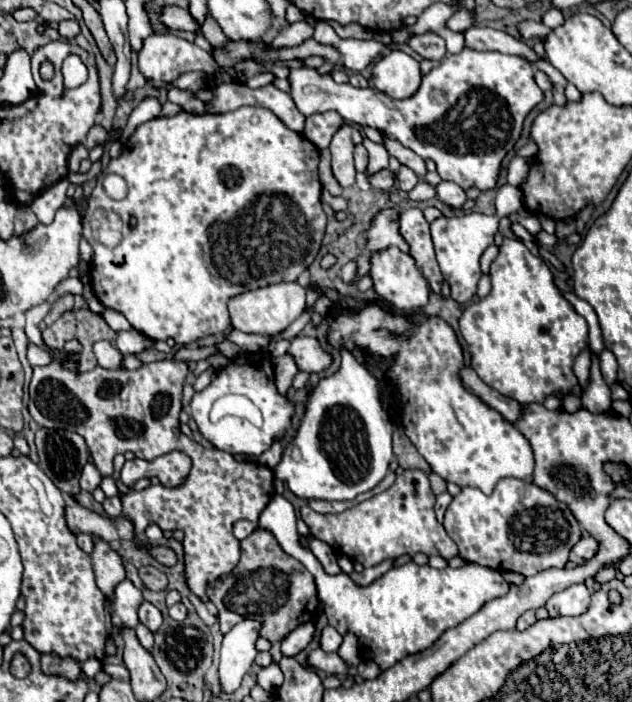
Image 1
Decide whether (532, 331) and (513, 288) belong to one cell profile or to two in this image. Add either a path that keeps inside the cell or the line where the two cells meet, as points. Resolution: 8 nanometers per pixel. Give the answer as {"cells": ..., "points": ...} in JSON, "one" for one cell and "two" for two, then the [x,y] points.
{"cells":"one","points":[[525,320]]}

